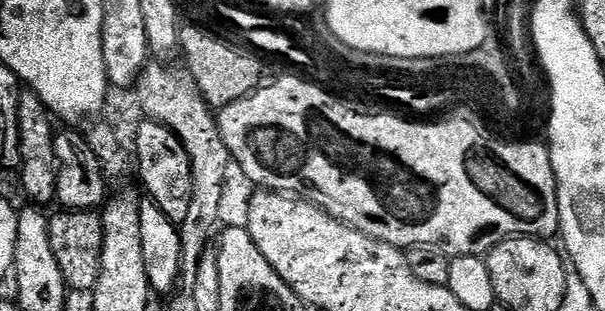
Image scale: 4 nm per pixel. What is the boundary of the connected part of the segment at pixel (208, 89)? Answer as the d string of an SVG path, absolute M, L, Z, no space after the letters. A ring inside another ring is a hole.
M183 27L179 31L178 48L186 55L186 62L190 66L189 75L211 109L224 109L251 92L257 92L264 80L263 61L245 48L239 48L223 40L221 36L215 36L205 27L193 27Z

